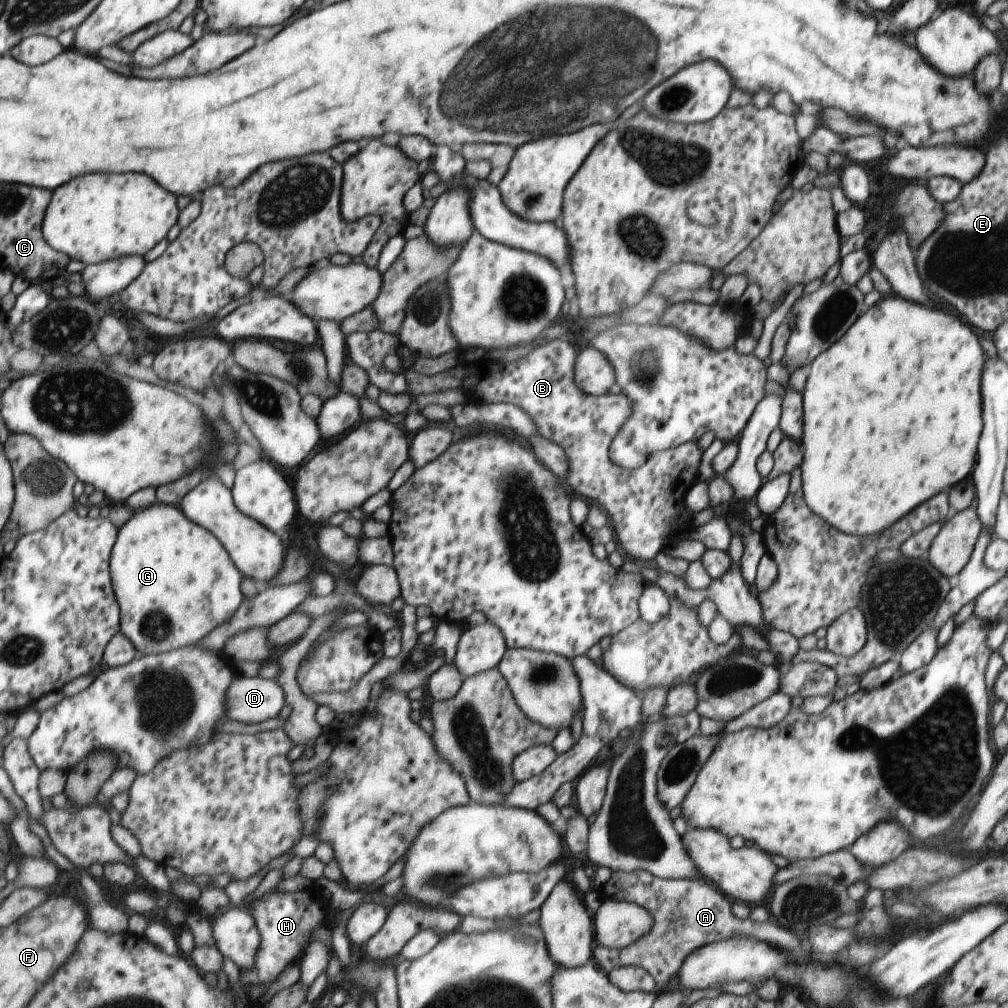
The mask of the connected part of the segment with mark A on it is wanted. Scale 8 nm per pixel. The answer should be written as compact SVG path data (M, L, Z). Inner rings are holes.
M643 870L632 872L613 871L609 880L595 889L600 900L632 901L643 908L652 919L652 926L637 941L631 942L621 949L607 949L596 946L593 963L605 974L620 967L635 966L643 968L654 978L659 990L667 990L669 982L676 978L687 958L695 951L716 941L732 937L752 937L767 942L777 949L795 954L799 960L805 960L805 952L799 946L795 934L777 924L751 922L749 918L739 919L731 914L731 906L727 898L723 898L717 890L707 886L703 879L661 879Z

